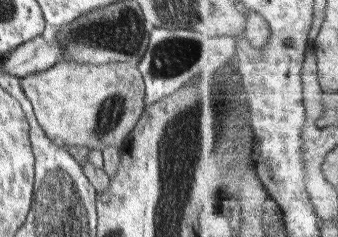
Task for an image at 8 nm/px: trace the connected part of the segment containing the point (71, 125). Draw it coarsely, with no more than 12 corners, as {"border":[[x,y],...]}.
{"border":[[128,62],[23,78],[46,137],[122,147],[144,110]]}

